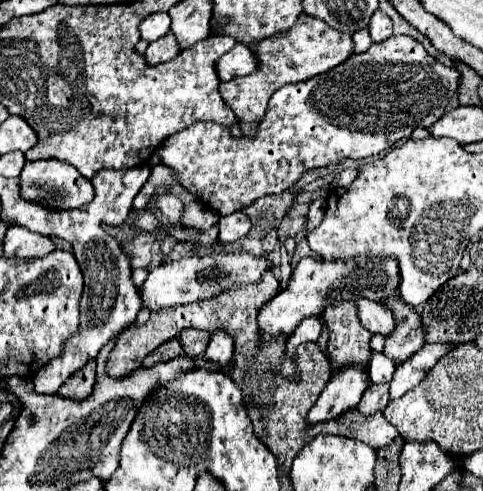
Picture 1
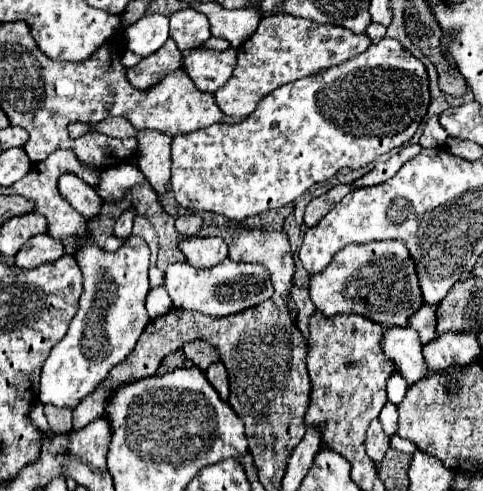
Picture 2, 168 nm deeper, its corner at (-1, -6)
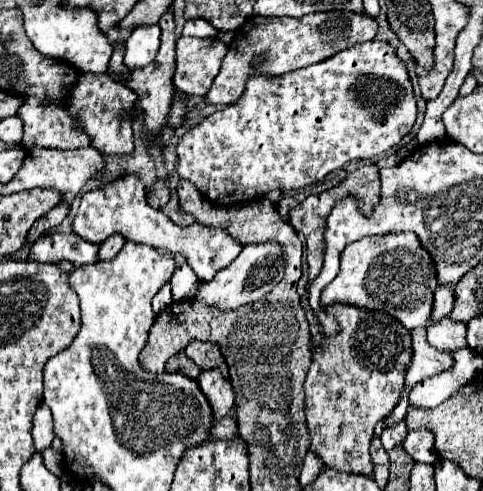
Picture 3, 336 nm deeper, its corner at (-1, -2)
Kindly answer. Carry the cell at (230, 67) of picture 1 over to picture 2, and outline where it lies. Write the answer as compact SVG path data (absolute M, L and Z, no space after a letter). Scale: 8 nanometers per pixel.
M192 48L182 52L182 68L202 92L216 92L232 76L236 50L206 50Z

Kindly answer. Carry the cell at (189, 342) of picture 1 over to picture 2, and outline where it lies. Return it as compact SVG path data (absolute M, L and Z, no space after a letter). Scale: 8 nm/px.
M204 340L188 342L188 344L184 344L182 350L184 350L186 358L188 358L190 362L194 362L200 370L206 370L210 364L214 364L214 362L220 360L218 350L216 350L212 344L204 342Z

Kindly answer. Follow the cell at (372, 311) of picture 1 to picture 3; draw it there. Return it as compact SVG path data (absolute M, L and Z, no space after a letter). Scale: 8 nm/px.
M414 328L414 330L410 330L410 336L412 336L412 362L410 362L410 368L406 370L406 376L404 376L402 400L392 410L392 414L384 426L394 424L396 420L398 422L404 420L404 414L408 408L410 388L414 388L414 384L418 384L418 380L430 378L430 376L452 366L452 354L450 352L440 352L426 342L426 328Z

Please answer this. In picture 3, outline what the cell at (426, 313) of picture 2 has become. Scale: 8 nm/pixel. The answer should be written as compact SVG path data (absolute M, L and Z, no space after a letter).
M438 286L434 292L434 308L432 308L432 316L430 322L440 322L442 318L446 318L452 310L454 304L454 292L448 286Z

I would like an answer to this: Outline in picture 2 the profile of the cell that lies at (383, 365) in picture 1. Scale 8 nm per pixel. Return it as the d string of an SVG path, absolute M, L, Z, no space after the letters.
M392 402L386 404L386 408L382 408L380 416L378 416L380 424L382 424L382 430L388 438L396 436L396 430L398 430L398 412L396 412L396 406Z

